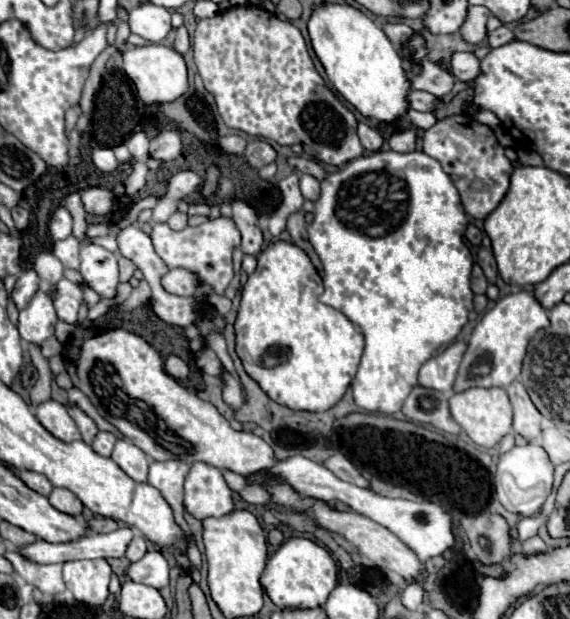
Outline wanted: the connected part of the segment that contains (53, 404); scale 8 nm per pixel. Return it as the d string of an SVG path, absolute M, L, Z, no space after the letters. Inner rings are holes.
M47 400L41 402L35 408L35 416L37 420L59 440L63 442L73 442L73 440L81 440L81 434L73 422L73 418L69 416L67 408L57 402L57 400Z

